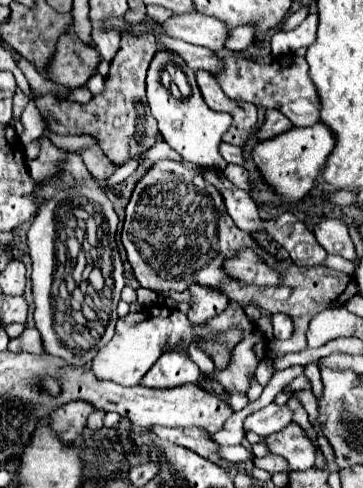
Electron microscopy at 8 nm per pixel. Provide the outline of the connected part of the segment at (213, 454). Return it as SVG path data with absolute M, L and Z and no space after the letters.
M151 427L151 431L155 431L161 439L167 439L171 443L183 445L191 451L195 451L197 455L213 461L215 465L223 467L223 469L231 469L235 467L235 463L225 461L219 457L219 449L221 445L209 435L205 433L205 429L197 429L197 427L181 427L181 429L169 429L169 427Z

